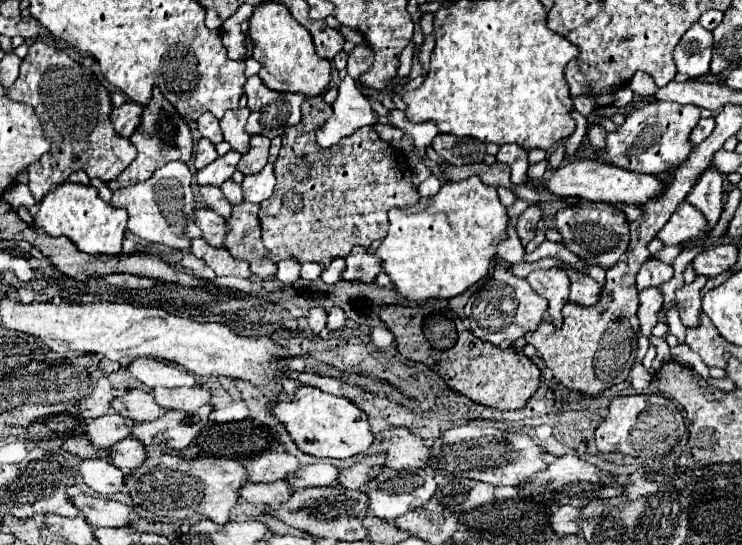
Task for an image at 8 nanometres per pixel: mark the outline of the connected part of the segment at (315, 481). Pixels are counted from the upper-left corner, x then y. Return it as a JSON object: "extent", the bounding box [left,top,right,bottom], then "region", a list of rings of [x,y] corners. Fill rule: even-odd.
{"extent":[286,465,340,489],"region":[[[304,465],[300,471],[292,473],[286,477],[286,481],[298,489],[298,487],[328,487],[336,483],[336,475],[340,475],[340,471],[334,465]]]}

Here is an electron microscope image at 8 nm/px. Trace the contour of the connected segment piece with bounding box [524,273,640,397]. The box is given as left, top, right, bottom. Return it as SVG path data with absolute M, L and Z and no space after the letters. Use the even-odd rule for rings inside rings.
M626 275L626 281L620 281L620 285L610 285L600 291L598 303L586 307L578 303L566 303L562 315L564 325L556 329L552 323L542 321L536 331L528 331L524 335L526 343L532 343L540 357L544 359L546 367L552 369L554 379L560 381L564 387L572 391L580 391L588 397L598 395L602 389L608 389L614 383L626 381L630 367L636 359L636 335L640 331L638 323L638 289L634 275ZM566 309L572 309L574 313L568 315Z

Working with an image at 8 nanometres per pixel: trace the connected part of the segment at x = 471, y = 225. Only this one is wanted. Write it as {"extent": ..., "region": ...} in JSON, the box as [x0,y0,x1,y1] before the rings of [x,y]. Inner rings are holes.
{"extent":[376,175,508,301],"region":[[[476,175],[458,183],[444,183],[434,197],[422,197],[414,207],[392,209],[388,213],[390,229],[382,245],[376,249],[378,259],[384,263],[384,271],[390,275],[394,287],[400,295],[412,301],[422,301],[430,297],[456,297],[464,293],[470,285],[488,275],[488,265],[492,261],[492,247],[508,239],[508,213],[500,203],[496,187],[484,185]]]}

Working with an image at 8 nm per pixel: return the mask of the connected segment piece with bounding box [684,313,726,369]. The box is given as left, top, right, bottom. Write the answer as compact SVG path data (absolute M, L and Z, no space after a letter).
M700 313L700 325L686 327L684 343L696 351L708 367L726 367L726 361L722 359L726 341L720 339L720 333L704 313Z

